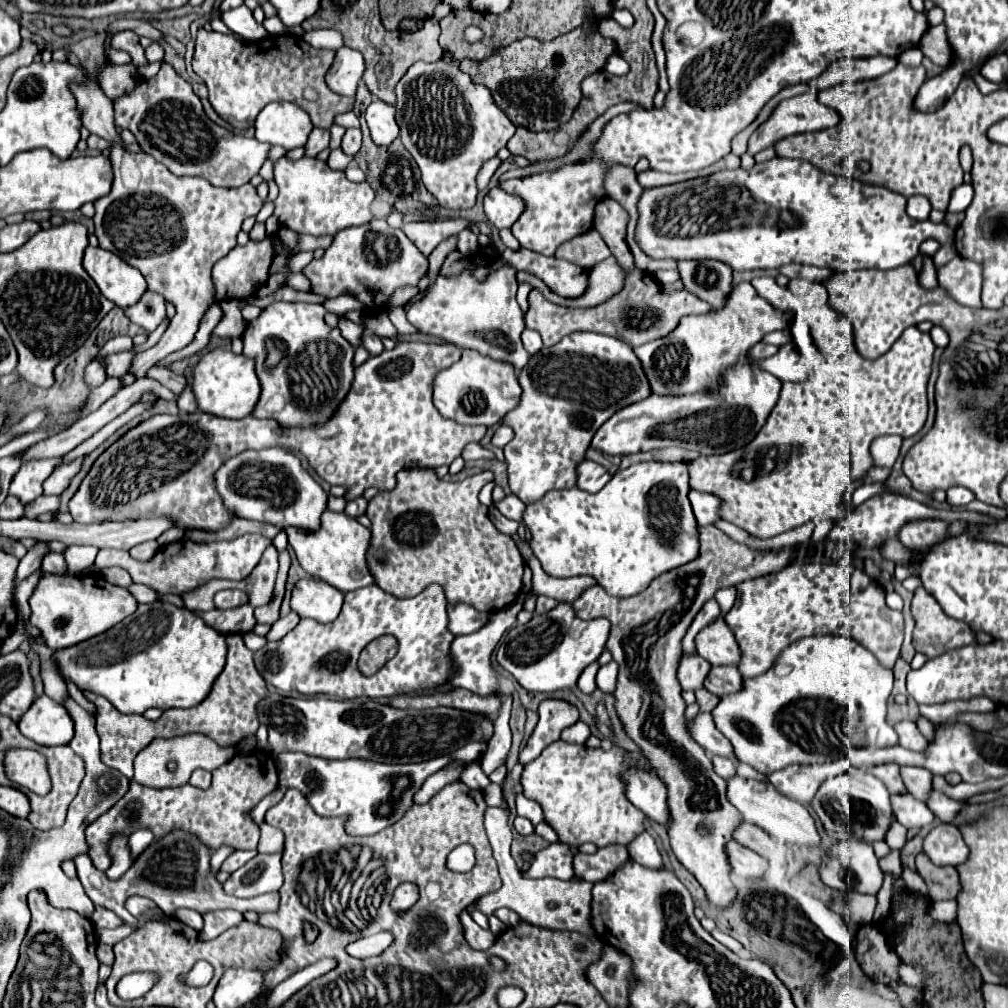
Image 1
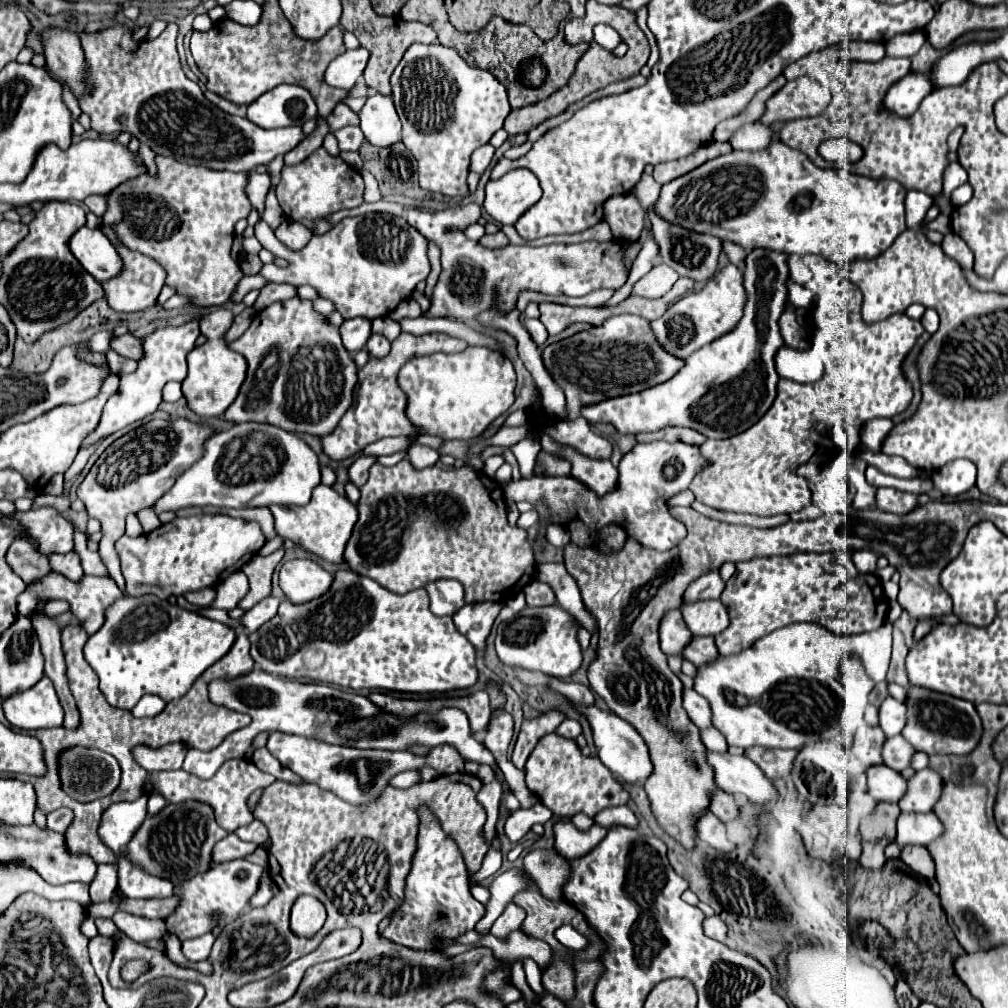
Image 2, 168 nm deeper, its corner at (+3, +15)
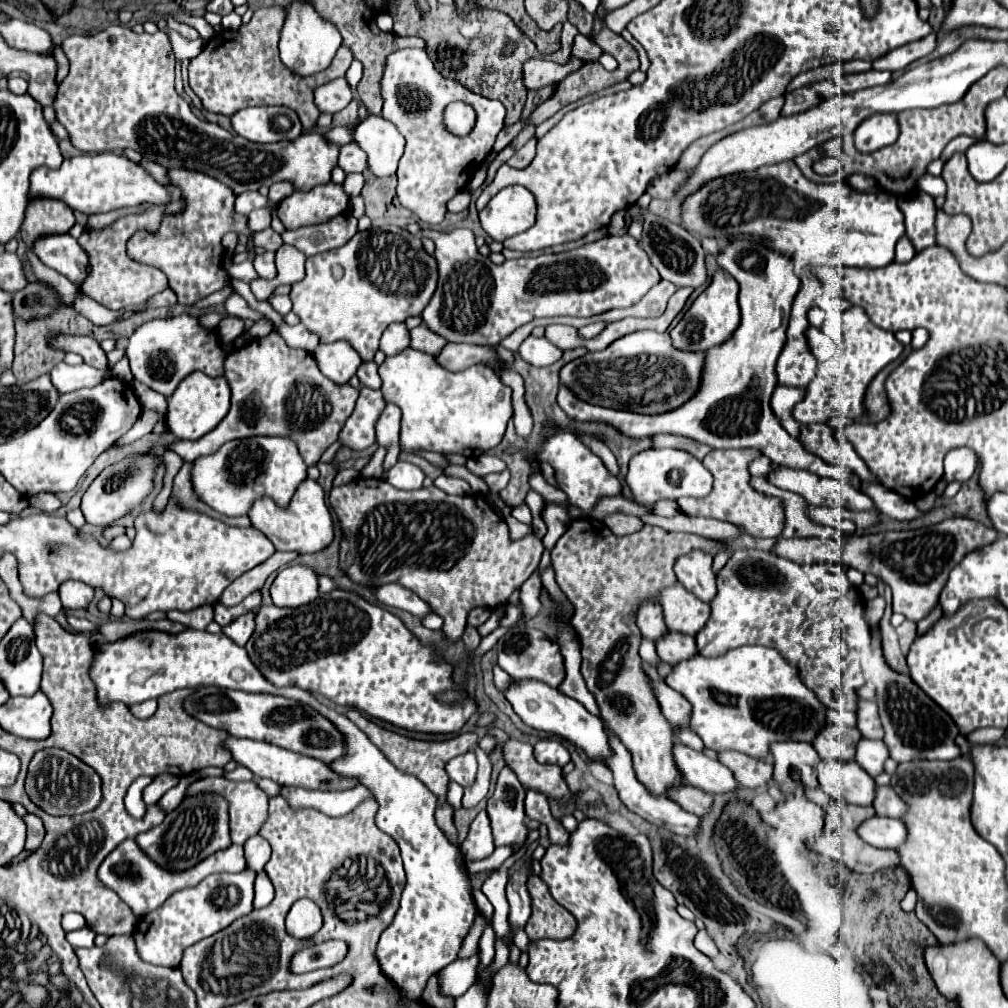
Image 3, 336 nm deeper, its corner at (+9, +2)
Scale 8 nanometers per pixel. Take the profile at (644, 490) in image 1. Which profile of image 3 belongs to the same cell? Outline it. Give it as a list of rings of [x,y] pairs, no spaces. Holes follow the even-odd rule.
[[[645,449],[631,457],[627,485],[631,487],[635,499],[641,505],[651,505],[659,499],[679,499],[679,497],[705,497],[711,493],[711,473],[703,467],[703,463],[681,449]]]

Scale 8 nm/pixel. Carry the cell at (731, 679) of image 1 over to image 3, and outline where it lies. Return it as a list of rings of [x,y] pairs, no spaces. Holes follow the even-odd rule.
[[[667,631],[659,641],[655,641],[655,651],[661,661],[675,665],[679,661],[685,661],[697,653],[697,645],[693,637],[687,637],[685,633],[671,633]]]

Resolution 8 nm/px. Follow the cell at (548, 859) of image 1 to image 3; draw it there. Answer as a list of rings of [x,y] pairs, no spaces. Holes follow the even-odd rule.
[[[473,955],[469,959],[453,961],[451,965],[447,965],[447,969],[441,969],[437,973],[437,983],[441,993],[445,993],[445,997],[451,999],[461,997],[475,983],[477,965],[479,965],[479,955]]]

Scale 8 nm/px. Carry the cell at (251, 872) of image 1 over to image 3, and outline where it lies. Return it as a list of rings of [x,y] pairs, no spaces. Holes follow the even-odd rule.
[[[245,869],[241,873],[219,873],[205,877],[199,885],[175,891],[159,909],[143,915],[135,925],[135,947],[139,957],[151,965],[179,967],[183,951],[229,927],[235,919],[253,911],[253,881],[255,871]]]

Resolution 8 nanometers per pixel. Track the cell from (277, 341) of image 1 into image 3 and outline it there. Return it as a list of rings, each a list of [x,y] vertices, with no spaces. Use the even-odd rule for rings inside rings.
[[[277,331],[249,345],[235,349],[225,359],[225,379],[231,389],[231,409],[227,417],[201,441],[171,441],[149,449],[149,453],[163,463],[165,451],[175,451],[185,461],[215,453],[223,443],[245,439],[251,435],[281,435],[291,437],[299,445],[299,453],[307,465],[315,465],[325,449],[333,445],[343,429],[347,417],[355,409],[359,389],[351,385],[335,385],[317,367],[311,353],[291,349]]]

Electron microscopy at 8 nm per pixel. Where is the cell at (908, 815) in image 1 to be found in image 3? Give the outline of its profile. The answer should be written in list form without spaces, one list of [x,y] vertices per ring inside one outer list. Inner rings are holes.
[[[819,761],[815,777],[825,793],[841,795],[855,805],[871,805],[875,799],[875,781],[853,761]]]

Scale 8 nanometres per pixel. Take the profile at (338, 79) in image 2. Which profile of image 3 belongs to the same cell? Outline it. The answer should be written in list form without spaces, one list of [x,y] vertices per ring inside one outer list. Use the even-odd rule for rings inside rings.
[[[345,77],[329,81],[329,83],[321,85],[319,89],[315,89],[315,105],[321,113],[333,115],[333,113],[345,109],[351,99],[353,99],[353,93],[351,93],[351,87]]]

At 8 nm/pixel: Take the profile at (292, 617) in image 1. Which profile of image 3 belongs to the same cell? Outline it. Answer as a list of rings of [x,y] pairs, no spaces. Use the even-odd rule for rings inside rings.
[[[245,613],[245,615],[237,617],[235,621],[231,621],[229,625],[225,625],[225,627],[223,627],[223,633],[225,633],[233,643],[237,643],[237,645],[243,647],[243,645],[249,641],[253,629],[255,629],[253,613]]]

